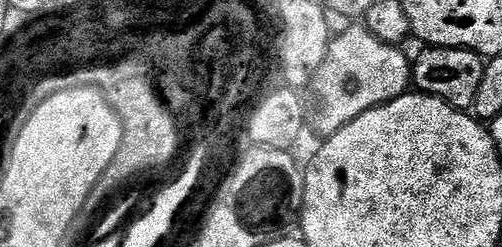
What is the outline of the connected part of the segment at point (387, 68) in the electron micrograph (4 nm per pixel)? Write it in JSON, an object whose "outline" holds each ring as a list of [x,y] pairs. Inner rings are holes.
{"outline":[[[351,25],[348,31],[343,31],[332,38],[327,47],[325,59],[315,73],[313,88],[315,87],[315,99],[319,102],[319,127],[324,131],[324,136],[330,137],[336,131],[342,129],[349,121],[353,121],[361,113],[365,113],[374,107],[380,107],[382,103],[393,101],[397,97],[408,94],[412,86],[411,77],[412,60],[396,44],[377,41],[373,33],[367,31],[366,26]]]}

